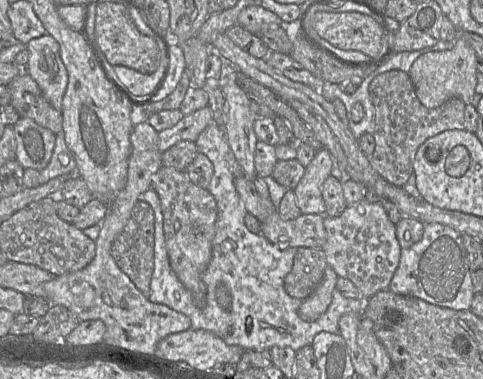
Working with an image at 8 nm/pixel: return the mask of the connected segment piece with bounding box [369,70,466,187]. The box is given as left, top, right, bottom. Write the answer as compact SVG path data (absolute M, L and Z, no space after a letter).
M389 70L374 77L369 85L369 94L375 109L373 136L375 148L370 156L372 168L389 183L403 187L413 173L413 161L417 149L428 138L447 130L465 130L465 106L460 98L451 98L443 105L430 109L418 99L410 75L402 70Z

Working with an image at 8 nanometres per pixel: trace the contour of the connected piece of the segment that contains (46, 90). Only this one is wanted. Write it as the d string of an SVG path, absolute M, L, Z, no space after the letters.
M48 33L31 39L26 45L28 74L38 84L46 100L62 112L62 101L68 85L68 72L61 59L59 43Z

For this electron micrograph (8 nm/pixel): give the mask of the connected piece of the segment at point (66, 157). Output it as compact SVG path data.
M64 132L56 135L56 143L48 165L39 174L39 184L45 184L58 176L77 175L77 166L73 154L68 149Z

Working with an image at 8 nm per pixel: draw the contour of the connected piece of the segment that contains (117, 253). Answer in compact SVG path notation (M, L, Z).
M138 200L130 218L111 246L111 255L118 267L130 278L142 294L149 299L150 283L154 271L155 214L144 200Z

